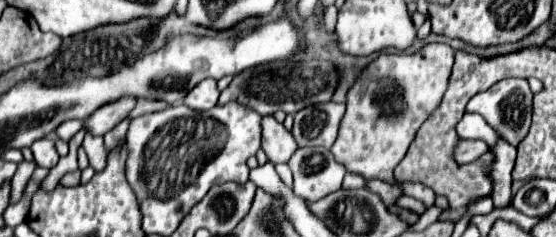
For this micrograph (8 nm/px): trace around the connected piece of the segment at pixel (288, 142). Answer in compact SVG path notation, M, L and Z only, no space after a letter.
M268 115L262 119L262 149L266 151L268 161L288 163L290 157L296 153L298 143L282 123Z

